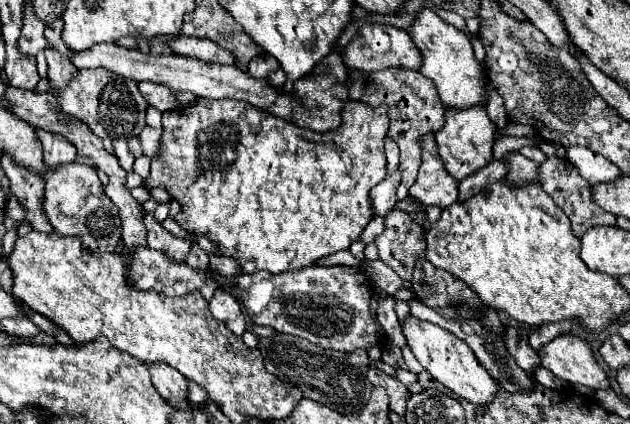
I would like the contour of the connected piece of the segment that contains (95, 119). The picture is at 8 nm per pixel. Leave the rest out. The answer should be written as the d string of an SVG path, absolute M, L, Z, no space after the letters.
M106 68L96 70L78 70L76 80L70 82L60 92L60 104L66 114L86 122L94 134L100 138L132 138L138 136L146 128L146 106L148 102L142 98L138 84L134 80L126 80Z

